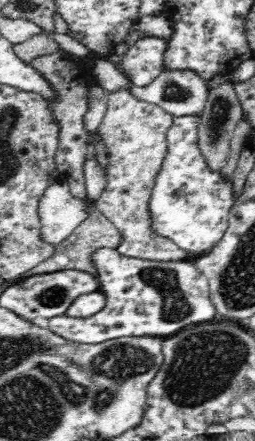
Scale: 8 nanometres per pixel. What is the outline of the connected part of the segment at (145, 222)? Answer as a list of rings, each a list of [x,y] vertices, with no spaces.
[[[129,90],[111,92],[98,133],[107,146],[106,181],[103,193],[94,201],[96,208],[120,231],[123,241],[117,251],[127,257],[149,261],[183,261],[189,253],[152,230],[149,202],[153,186],[167,153],[167,129],[174,117],[162,107],[141,101]]]

